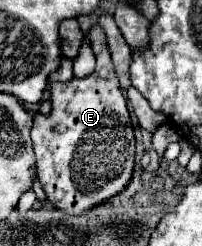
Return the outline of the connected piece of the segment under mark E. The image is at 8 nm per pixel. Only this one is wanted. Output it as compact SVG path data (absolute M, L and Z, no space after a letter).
M94 25L88 37L94 55L98 55L96 71L86 79L74 77L70 83L52 83L54 109L50 115L36 115L32 125L38 179L50 203L66 215L82 215L122 193L132 179L136 161L134 127L110 59L106 33Z

